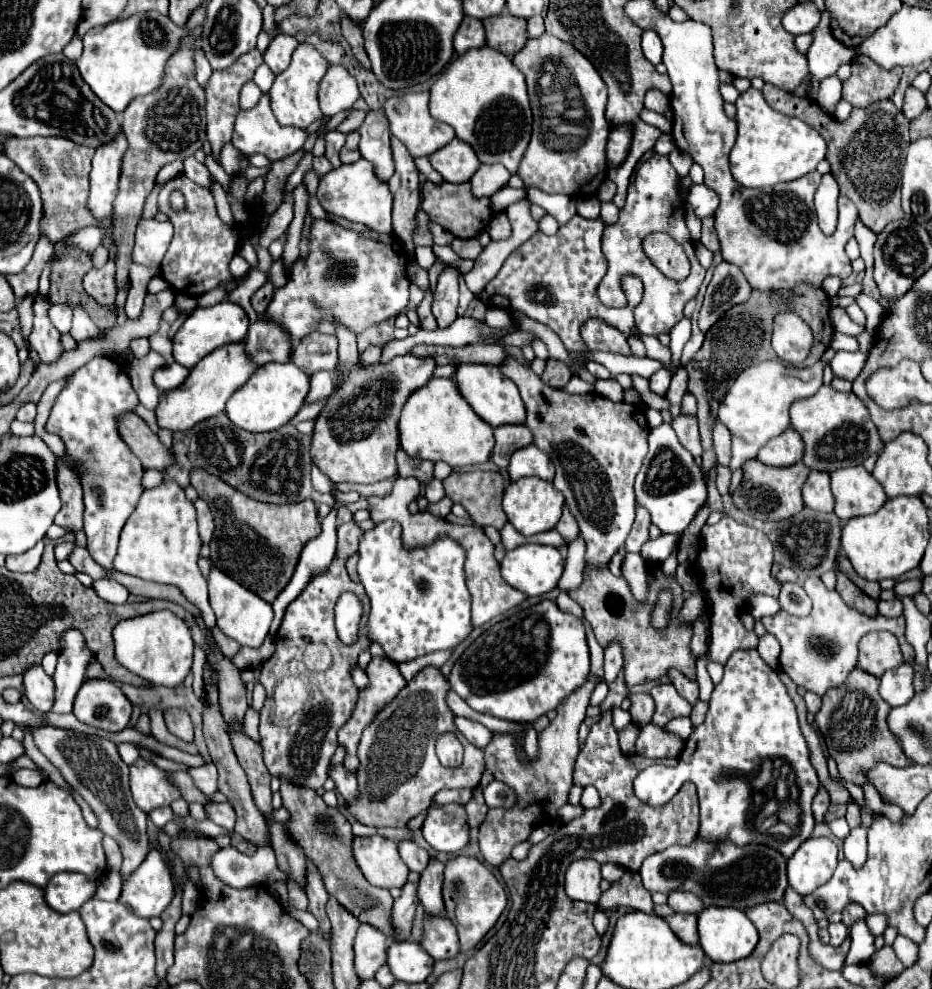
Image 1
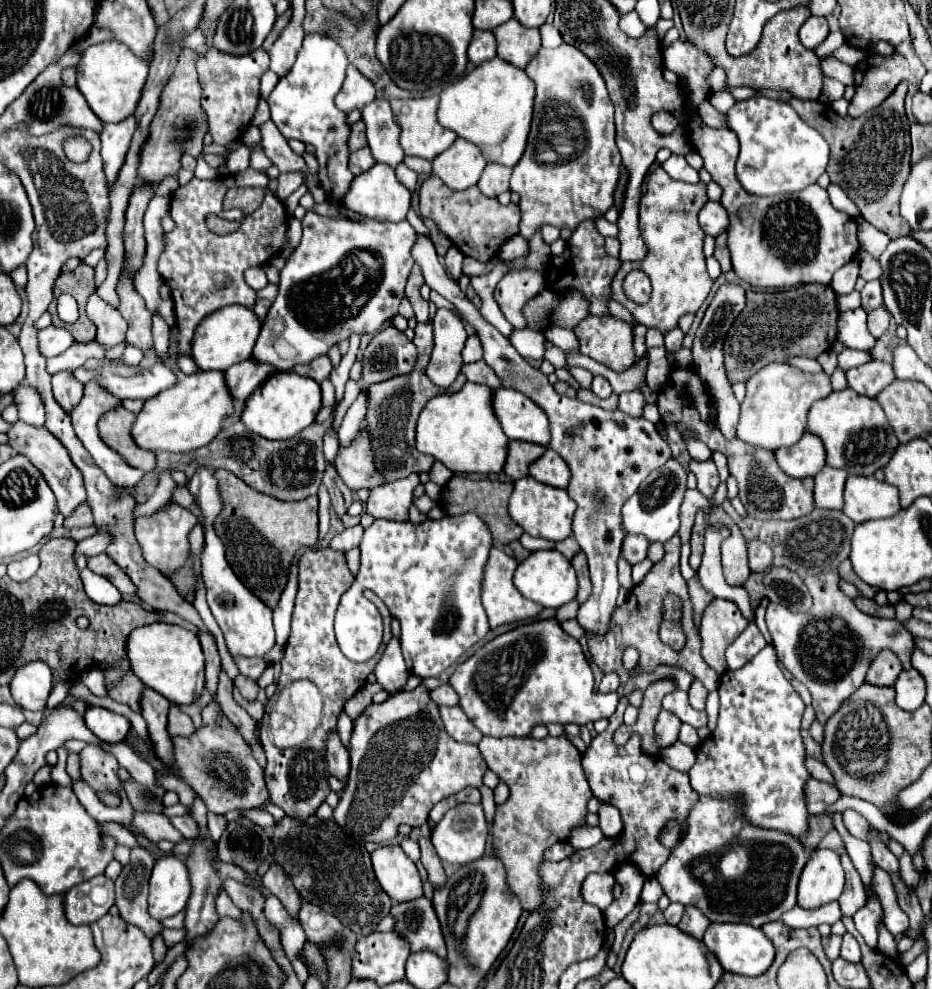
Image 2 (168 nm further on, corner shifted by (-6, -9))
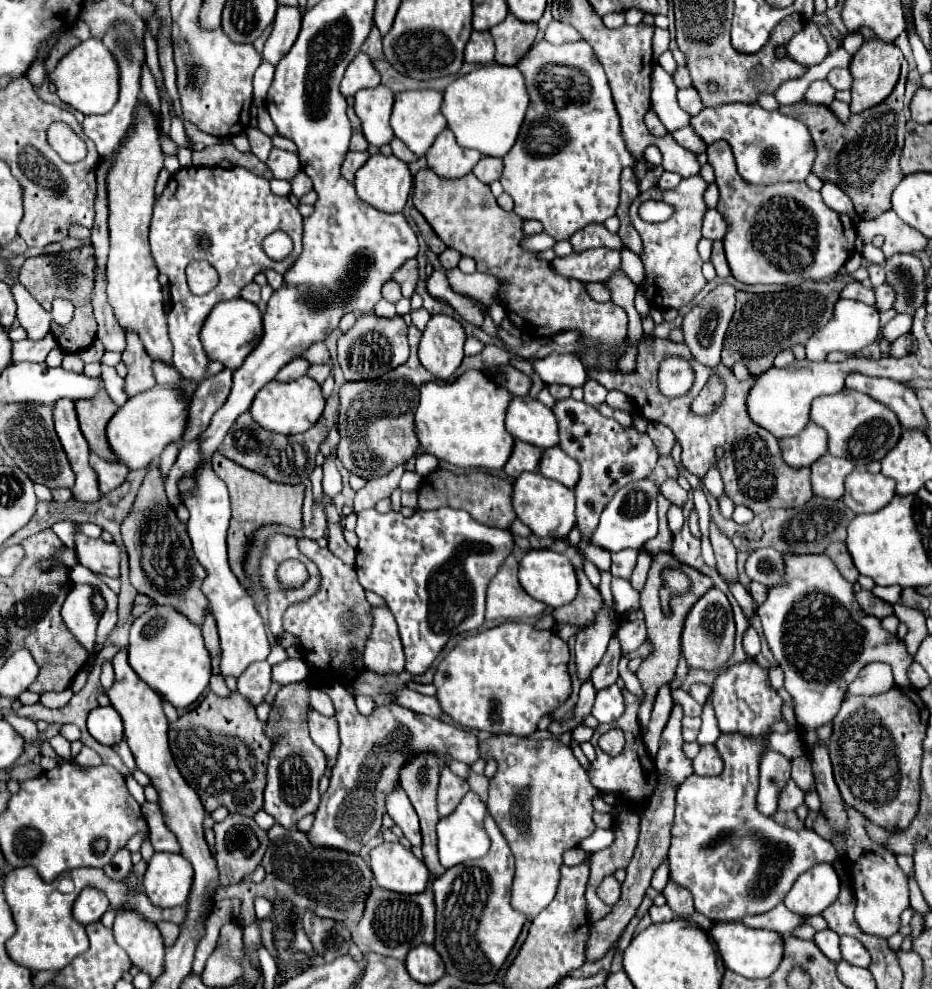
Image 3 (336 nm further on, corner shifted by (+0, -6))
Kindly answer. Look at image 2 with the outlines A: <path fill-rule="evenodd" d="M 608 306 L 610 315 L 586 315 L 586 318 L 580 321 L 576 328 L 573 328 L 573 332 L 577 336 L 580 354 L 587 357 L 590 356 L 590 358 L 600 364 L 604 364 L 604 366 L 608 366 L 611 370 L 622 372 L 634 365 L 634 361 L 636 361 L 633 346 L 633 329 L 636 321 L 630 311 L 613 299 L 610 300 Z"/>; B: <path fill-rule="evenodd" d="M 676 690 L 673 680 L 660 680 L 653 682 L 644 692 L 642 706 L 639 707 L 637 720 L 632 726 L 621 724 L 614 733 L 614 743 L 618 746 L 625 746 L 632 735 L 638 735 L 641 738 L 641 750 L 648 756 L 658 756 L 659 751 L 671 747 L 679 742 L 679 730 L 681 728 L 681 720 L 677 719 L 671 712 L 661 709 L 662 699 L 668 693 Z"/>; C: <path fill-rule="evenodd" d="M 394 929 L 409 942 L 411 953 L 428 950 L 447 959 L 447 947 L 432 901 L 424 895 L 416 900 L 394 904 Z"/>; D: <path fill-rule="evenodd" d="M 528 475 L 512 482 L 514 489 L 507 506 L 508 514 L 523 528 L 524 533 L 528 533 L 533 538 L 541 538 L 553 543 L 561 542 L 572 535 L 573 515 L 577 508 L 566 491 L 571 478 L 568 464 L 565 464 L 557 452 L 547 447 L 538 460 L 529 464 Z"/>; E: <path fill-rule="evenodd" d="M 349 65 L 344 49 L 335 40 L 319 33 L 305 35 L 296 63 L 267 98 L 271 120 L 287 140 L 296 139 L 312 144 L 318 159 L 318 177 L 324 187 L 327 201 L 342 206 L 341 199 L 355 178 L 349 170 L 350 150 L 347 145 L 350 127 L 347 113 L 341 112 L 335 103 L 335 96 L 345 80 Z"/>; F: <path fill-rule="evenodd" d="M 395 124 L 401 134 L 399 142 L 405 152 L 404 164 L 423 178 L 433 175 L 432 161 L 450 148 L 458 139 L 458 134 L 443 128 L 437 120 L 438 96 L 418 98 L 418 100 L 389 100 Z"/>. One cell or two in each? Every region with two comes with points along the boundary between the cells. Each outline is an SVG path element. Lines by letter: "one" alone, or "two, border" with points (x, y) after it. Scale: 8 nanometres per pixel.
A: two, border (610, 315), (622, 319), (632, 329)
B: two, border (661, 709), (653, 728), (654, 740), (659, 750)
C: one
D: two, border (529, 474), (533, 479), (565, 489)
E: one
F: two, border (405, 155), (416, 155), (431, 161)

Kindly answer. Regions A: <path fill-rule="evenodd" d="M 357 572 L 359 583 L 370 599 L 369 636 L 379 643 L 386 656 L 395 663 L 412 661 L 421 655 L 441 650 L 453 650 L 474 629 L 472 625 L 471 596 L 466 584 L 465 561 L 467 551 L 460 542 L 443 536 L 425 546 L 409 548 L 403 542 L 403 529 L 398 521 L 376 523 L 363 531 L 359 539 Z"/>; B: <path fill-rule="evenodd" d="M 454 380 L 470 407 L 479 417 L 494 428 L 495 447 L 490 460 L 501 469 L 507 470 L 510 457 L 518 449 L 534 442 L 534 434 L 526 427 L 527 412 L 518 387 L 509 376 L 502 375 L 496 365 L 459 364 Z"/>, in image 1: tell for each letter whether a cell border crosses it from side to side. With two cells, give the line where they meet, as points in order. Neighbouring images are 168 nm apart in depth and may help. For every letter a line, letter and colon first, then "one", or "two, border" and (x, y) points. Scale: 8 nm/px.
A: one
B: two, border (524, 424), (509, 423), (494, 428)

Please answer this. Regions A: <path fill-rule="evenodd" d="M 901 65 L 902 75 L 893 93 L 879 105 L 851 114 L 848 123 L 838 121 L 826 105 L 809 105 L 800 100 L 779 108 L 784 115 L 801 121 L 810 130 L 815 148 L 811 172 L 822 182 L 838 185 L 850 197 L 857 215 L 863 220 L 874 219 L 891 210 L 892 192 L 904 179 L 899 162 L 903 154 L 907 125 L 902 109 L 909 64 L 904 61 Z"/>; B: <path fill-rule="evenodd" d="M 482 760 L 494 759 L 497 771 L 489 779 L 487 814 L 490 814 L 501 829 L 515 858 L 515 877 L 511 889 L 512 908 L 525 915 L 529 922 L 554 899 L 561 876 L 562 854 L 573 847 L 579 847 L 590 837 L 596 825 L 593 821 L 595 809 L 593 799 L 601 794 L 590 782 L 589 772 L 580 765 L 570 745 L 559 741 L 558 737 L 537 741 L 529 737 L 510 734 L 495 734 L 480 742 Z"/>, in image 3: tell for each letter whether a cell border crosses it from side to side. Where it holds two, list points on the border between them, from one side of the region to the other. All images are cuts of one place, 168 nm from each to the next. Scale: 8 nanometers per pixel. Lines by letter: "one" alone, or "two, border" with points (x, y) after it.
A: one
B: one

